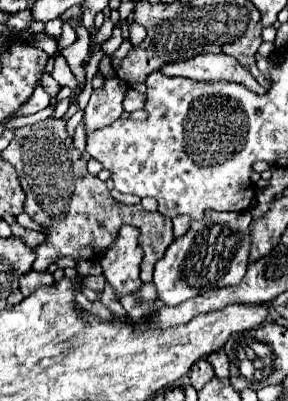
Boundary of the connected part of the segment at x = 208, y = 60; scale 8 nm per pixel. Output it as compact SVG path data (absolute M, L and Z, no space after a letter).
M196 55L180 63L168 63L162 67L162 73L168 77L188 77L194 81L236 81L246 85L258 95L264 95L266 89L256 83L246 67L242 67L230 55Z

